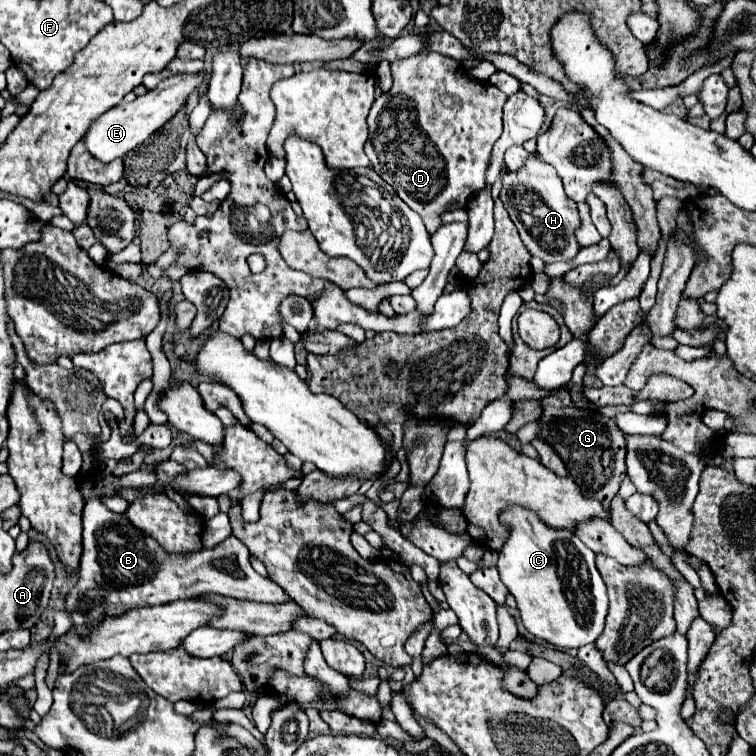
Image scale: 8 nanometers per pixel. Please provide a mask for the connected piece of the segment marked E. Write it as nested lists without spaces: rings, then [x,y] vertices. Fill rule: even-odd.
[[[198,72],[198,74],[176,74],[166,80],[162,80],[154,90],[146,92],[144,96],[136,98],[134,102],[122,102],[102,114],[88,130],[88,134],[82,138],[88,152],[94,154],[102,162],[110,162],[114,158],[120,158],[128,154],[132,148],[142,144],[150,134],[154,134],[158,128],[162,128],[170,118],[176,116],[180,108],[186,106],[186,100],[210,80],[210,74]]]

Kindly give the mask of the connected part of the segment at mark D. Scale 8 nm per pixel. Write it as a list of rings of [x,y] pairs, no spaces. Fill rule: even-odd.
[[[424,50],[416,58],[404,58],[392,62],[394,84],[388,92],[374,100],[368,114],[368,146],[366,154],[372,168],[394,192],[424,220],[430,234],[442,224],[440,214],[448,210],[466,208],[466,202],[476,190],[486,184],[486,172],[490,166],[490,154],[494,142],[502,134],[502,106],[506,94],[492,86],[472,78],[462,70],[462,64],[444,54]]]

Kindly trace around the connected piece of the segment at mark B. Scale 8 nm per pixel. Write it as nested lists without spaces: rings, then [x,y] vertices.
[[[92,498],[84,506],[82,514],[84,522],[84,552],[80,560],[80,580],[78,584],[70,590],[66,596],[66,608],[72,614],[72,622],[76,626],[92,626],[94,620],[102,618],[104,614],[122,614],[130,608],[136,606],[156,606],[156,604],[166,604],[174,600],[186,600],[186,598],[198,598],[202,594],[220,594],[220,596],[230,596],[238,600],[252,600],[252,602],[266,602],[266,604],[282,604],[282,602],[294,602],[284,588],[280,588],[276,582],[262,578],[250,564],[250,554],[248,548],[234,536],[230,534],[220,546],[212,550],[200,550],[196,554],[188,556],[168,556],[160,546],[148,538],[146,534],[138,534],[138,530],[124,518],[124,514],[114,514],[110,512],[100,498]]]

